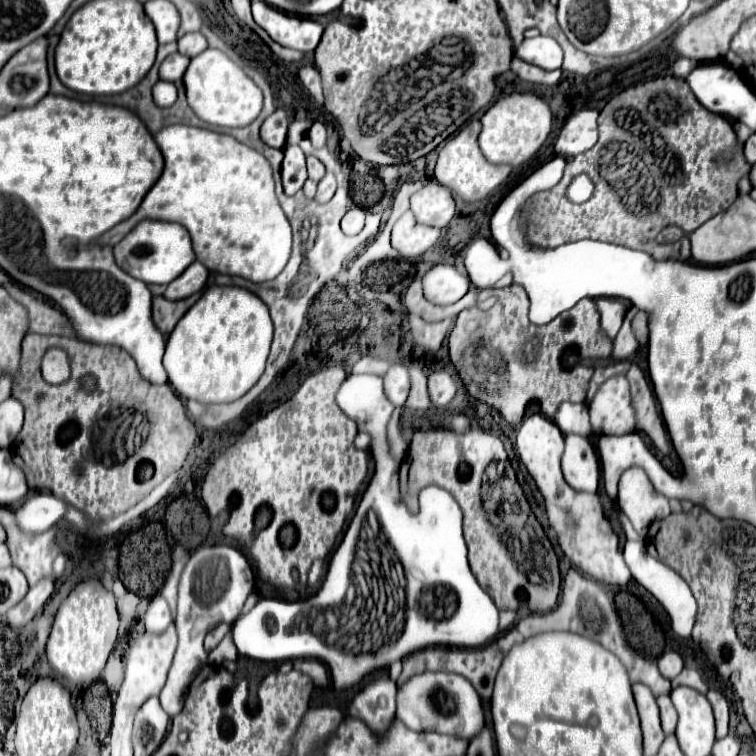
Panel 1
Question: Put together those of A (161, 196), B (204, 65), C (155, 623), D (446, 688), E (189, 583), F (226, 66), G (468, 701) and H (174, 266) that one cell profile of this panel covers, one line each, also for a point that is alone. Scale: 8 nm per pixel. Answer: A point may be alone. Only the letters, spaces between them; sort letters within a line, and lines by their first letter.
A
B F
C
D G
E
H

